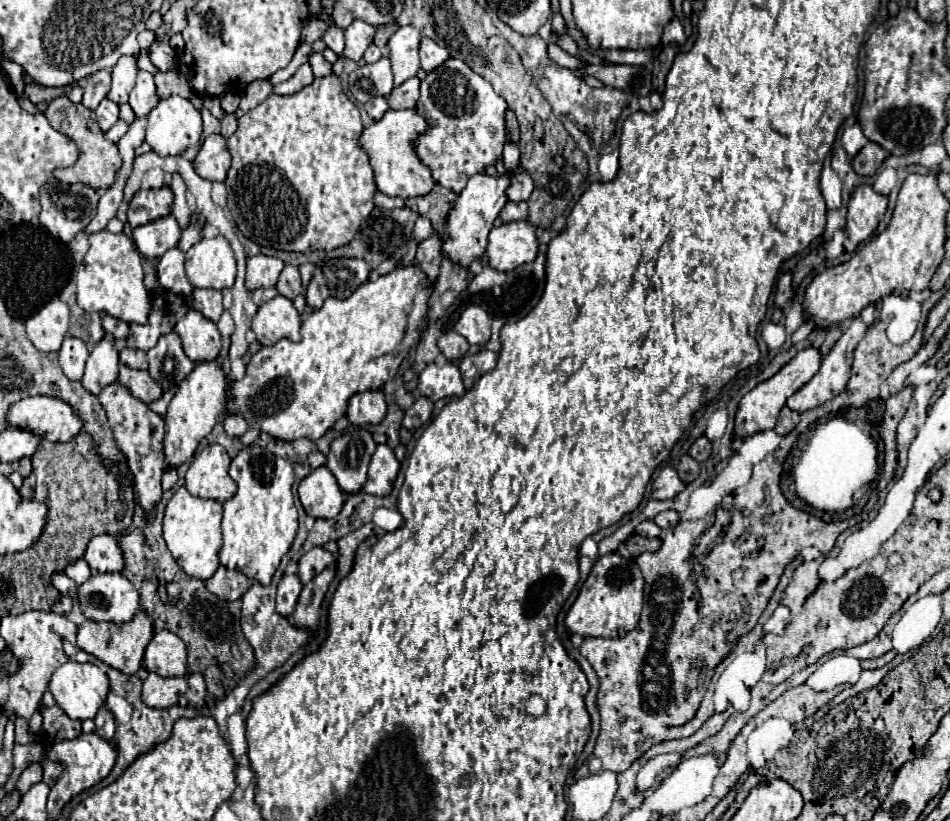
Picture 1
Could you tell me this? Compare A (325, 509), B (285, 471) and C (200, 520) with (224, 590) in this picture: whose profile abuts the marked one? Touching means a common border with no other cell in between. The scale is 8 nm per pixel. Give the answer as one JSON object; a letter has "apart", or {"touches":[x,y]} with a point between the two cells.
{"A":"apart","B":{"touches":[237,571]},"C":{"touches":[213,573]}}

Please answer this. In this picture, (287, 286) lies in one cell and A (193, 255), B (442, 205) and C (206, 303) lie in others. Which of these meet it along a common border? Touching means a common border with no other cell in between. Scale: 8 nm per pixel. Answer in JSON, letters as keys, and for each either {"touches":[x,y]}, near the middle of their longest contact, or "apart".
{"A":"apart","B":"apart","C":"apart"}

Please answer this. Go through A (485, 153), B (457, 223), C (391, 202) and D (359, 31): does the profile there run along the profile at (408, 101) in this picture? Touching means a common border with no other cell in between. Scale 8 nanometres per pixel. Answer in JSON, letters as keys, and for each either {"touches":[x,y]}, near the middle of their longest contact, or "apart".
{"A":{"touches":[419,95]},"B":"apart","C":"apart","D":"apart"}

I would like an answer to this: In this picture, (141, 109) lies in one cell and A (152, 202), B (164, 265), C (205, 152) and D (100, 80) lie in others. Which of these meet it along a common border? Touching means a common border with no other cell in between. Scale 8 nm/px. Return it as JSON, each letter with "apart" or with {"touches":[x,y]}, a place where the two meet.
{"A":"apart","B":"apart","C":"apart","D":"apart"}

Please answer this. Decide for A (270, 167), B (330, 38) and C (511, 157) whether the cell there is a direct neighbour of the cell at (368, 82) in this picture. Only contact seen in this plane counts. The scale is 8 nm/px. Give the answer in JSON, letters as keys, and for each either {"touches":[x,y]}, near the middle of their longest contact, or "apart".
{"A":{"touches":[351,98]},"B":"apart","C":"apart"}

